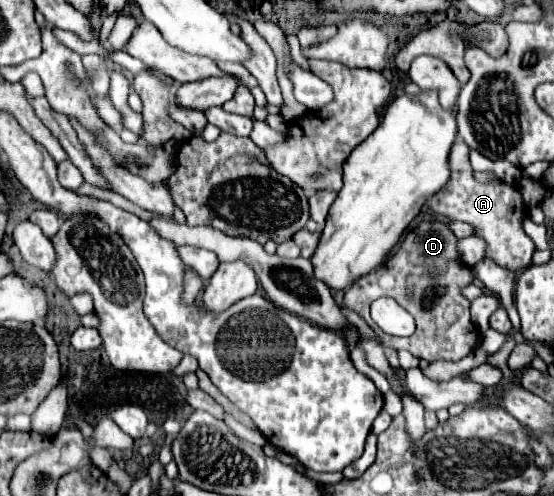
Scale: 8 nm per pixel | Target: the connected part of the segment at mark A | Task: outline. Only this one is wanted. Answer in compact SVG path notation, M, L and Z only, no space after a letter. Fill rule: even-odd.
M456 141L448 155L450 179L448 183L428 199L430 209L448 219L464 221L476 227L476 235L488 243L486 255L496 259L498 265L508 267L512 271L522 271L532 263L532 253L536 251L534 241L524 233L522 221L526 217L526 209L522 205L520 191L506 181L480 183L472 177L472 165L468 161L468 145L464 141Z

